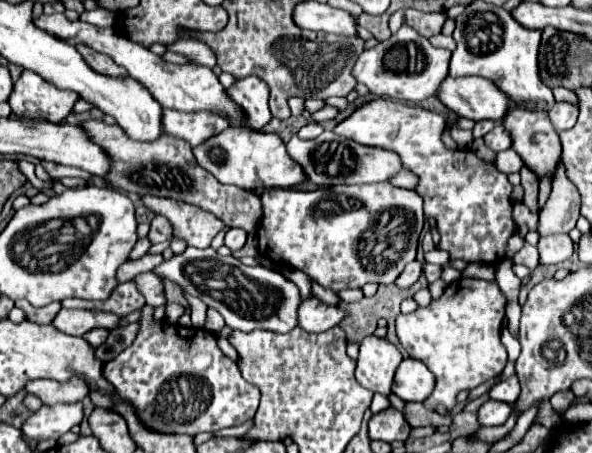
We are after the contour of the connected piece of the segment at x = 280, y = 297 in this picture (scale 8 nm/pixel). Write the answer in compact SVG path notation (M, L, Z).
M187 247L183 253L159 263L153 273L163 281L173 281L185 293L201 297L201 301L219 311L225 323L237 331L267 329L287 333L295 327L295 307L301 303L297 287L281 273L267 267L247 267L239 259L219 255L215 249Z

